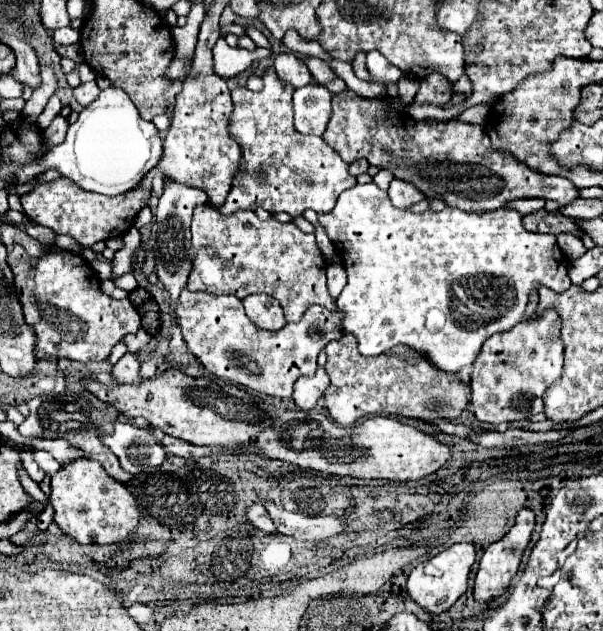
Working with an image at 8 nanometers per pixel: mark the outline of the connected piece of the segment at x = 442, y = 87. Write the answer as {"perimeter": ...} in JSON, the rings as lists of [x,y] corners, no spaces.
{"perimeter":[[[432,73],[422,79],[420,91],[414,97],[414,103],[432,103],[436,107],[444,107],[452,99],[452,83],[442,75]]]}

